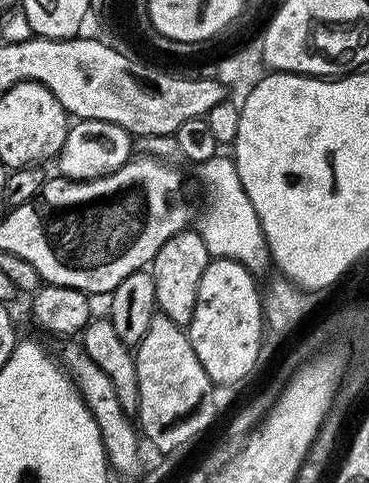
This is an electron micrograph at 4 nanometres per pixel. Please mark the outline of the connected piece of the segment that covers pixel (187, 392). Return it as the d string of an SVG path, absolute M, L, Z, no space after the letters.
M160 314L154 315L147 334L136 345L135 359L140 394L137 415L140 431L144 439L146 436L151 443L158 444L161 450L167 450L177 442L177 438L168 432L173 416L181 415L181 412L193 407L201 393L211 389L211 381L191 346L186 329Z

